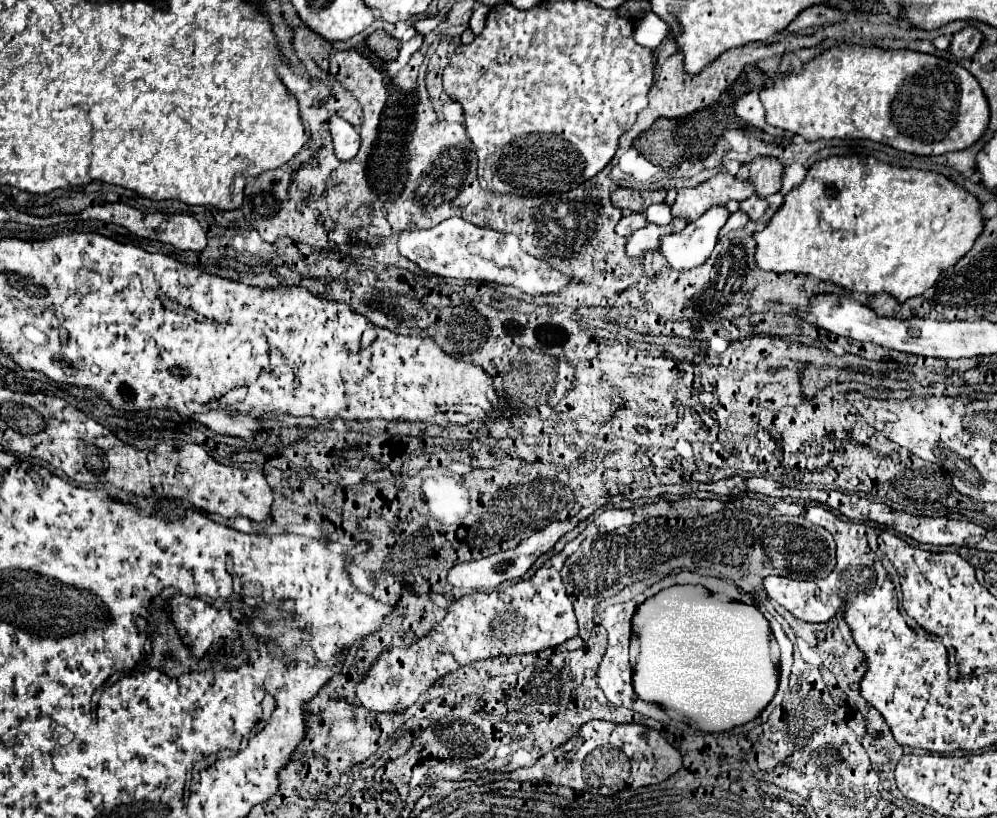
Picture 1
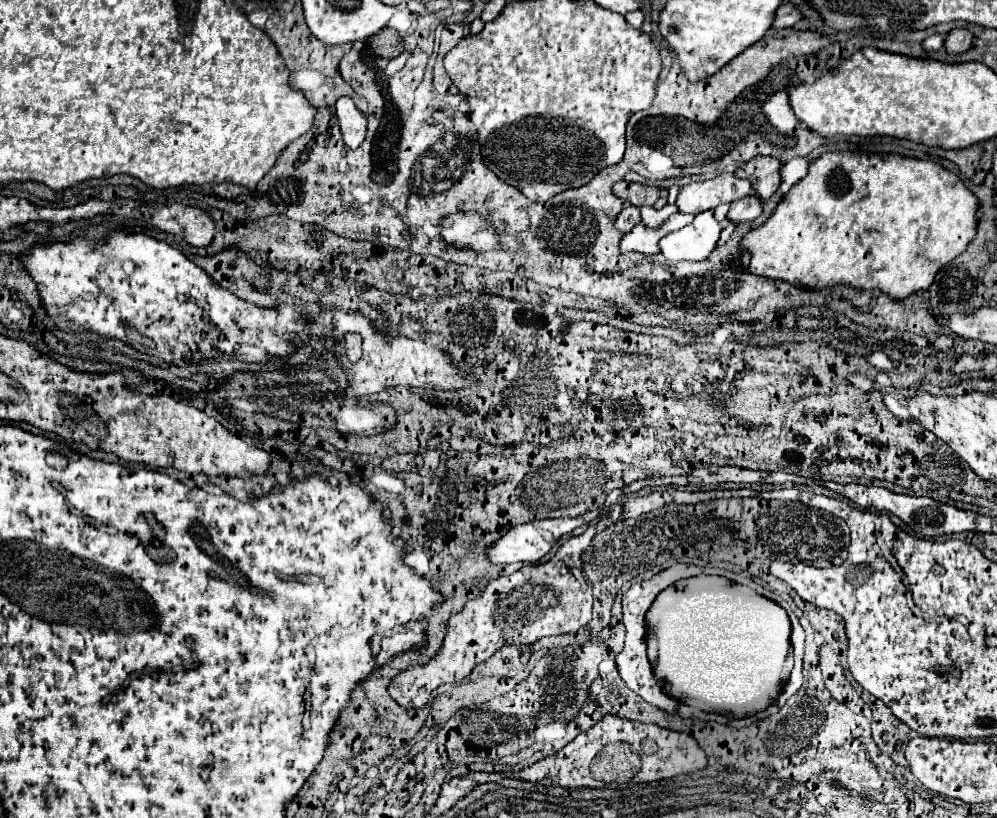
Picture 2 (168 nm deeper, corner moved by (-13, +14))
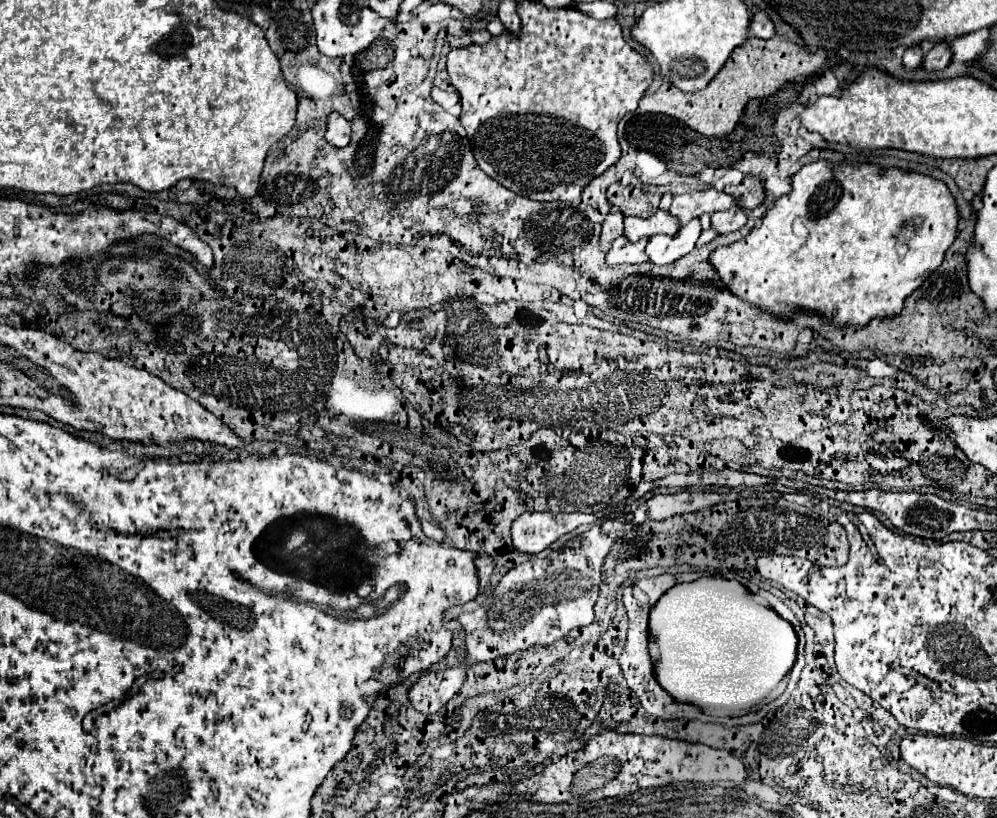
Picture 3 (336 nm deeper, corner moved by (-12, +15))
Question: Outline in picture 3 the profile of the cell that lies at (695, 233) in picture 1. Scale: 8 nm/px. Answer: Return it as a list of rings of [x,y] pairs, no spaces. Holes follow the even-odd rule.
[[[695,218],[689,224],[685,224],[675,236],[667,236],[667,234],[653,236],[645,252],[653,264],[659,264],[659,266],[671,264],[695,248],[695,242],[701,232],[703,232],[701,222],[699,218]]]

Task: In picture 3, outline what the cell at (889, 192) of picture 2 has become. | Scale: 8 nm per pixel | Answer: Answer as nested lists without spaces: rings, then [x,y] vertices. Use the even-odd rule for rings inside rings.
[[[817,160],[817,162],[805,164],[793,176],[791,184],[793,184],[793,190],[775,200],[773,208],[769,208],[767,214],[763,216],[761,226],[753,228],[739,242],[725,246],[725,248],[717,248],[711,254],[713,268],[719,272],[721,280],[725,282],[725,286],[731,292],[741,296],[745,302],[751,302],[753,306],[767,310],[771,314],[777,314],[777,316],[791,316],[797,308],[807,308],[807,310],[823,314],[825,318],[829,318],[833,324],[839,324],[839,326],[843,326],[843,324],[865,326],[871,318],[895,316],[901,312],[905,298],[911,292],[915,292],[927,280],[927,276],[939,268],[939,264],[945,258],[945,252],[957,240],[957,234],[959,234],[959,230],[957,230],[959,208],[957,208],[955,198],[951,196],[949,188],[941,180],[935,180],[927,174],[909,172],[909,170],[901,170],[901,168],[881,168],[877,164],[829,164],[827,160]]]

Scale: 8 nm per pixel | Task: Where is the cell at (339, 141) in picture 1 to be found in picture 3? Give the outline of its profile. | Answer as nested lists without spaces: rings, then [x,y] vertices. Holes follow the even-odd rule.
[[[331,112],[327,118],[327,140],[337,146],[343,148],[351,142],[351,122],[345,120],[339,112]]]

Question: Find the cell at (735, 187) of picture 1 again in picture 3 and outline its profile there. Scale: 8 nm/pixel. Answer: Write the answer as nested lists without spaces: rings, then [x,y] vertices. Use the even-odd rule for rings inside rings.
[[[707,188],[707,190],[673,196],[673,204],[669,212],[677,216],[681,224],[687,224],[689,220],[703,216],[705,212],[713,214],[717,210],[727,210],[733,204],[735,204],[735,196],[729,196],[727,192],[717,190],[717,188]]]

